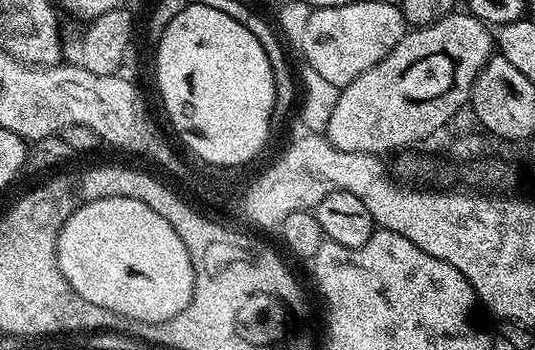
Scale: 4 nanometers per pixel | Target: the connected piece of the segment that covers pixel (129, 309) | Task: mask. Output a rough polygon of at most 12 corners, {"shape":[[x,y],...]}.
{"shape":[[128,197],[77,207],[58,234],[72,289],[166,322],[193,297],[174,226]]}

